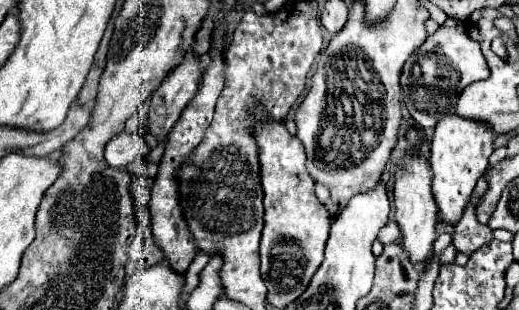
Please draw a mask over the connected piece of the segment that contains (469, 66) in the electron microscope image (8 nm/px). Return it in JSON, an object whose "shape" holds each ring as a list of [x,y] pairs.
{"shape":[[[441,27],[439,31],[427,36],[419,51],[438,51],[445,56],[449,65],[453,65],[457,71],[455,89],[465,89],[467,85],[489,77],[489,67],[485,65],[481,47],[477,41],[469,39],[457,29]]]}

